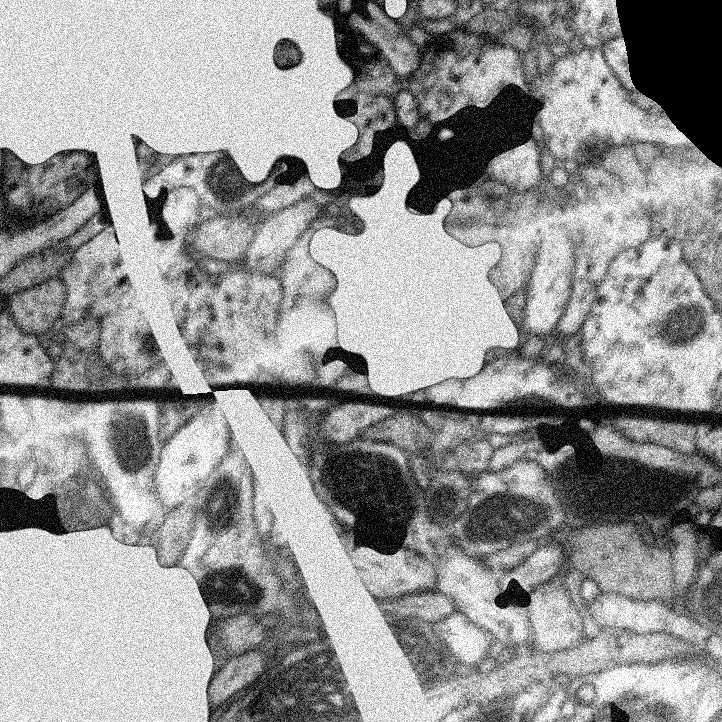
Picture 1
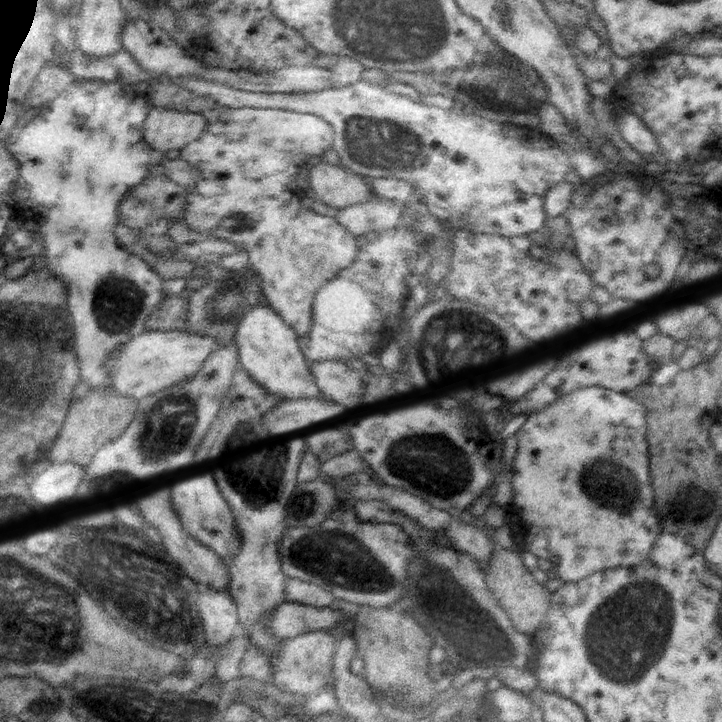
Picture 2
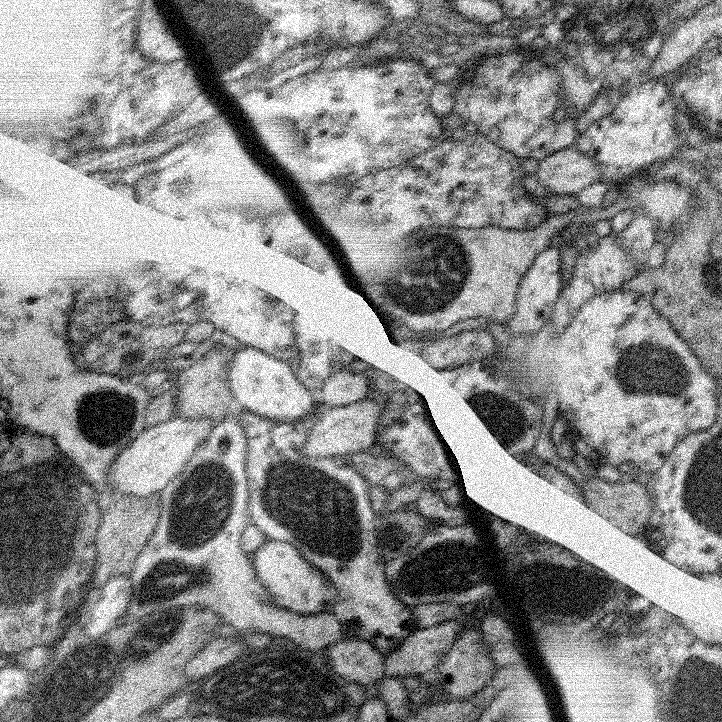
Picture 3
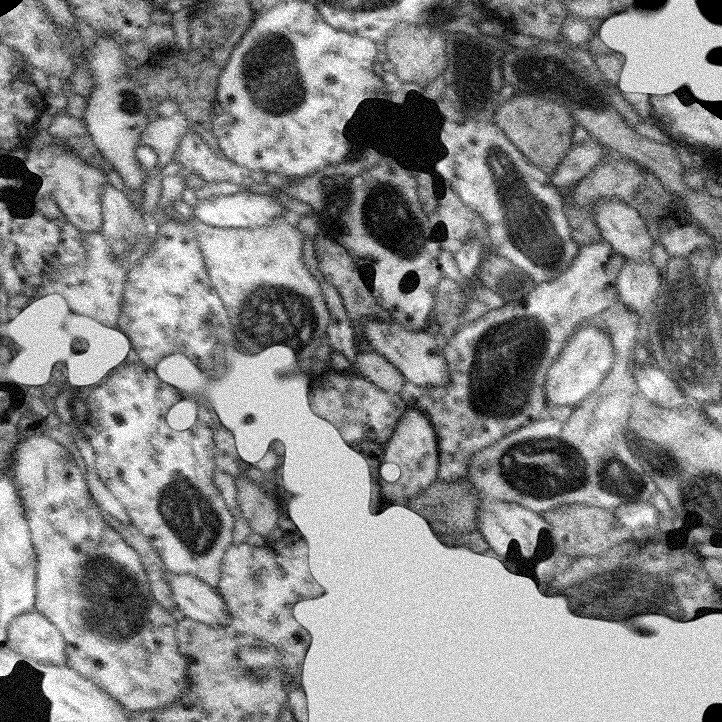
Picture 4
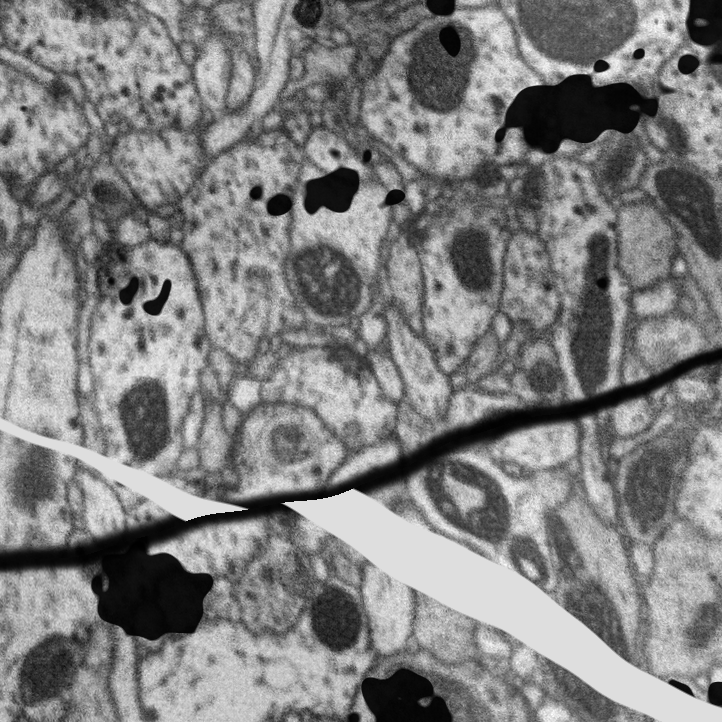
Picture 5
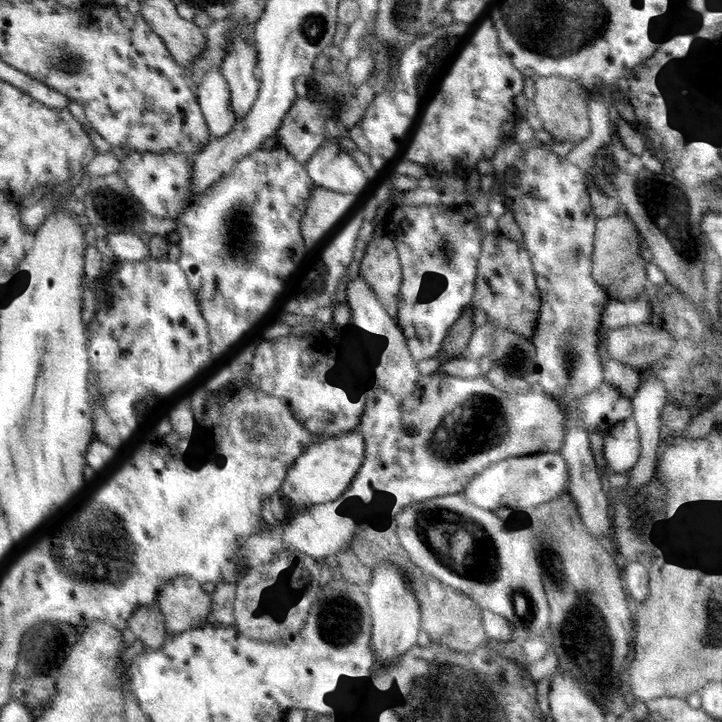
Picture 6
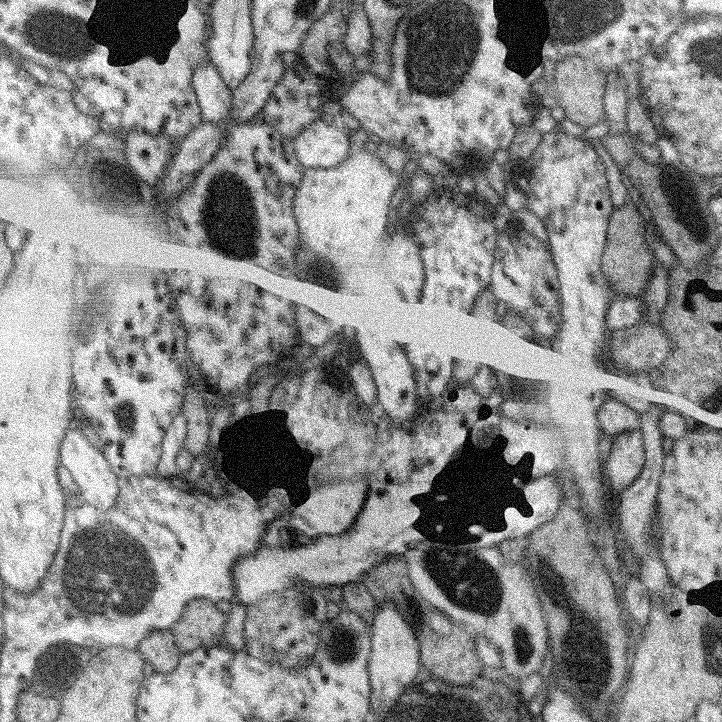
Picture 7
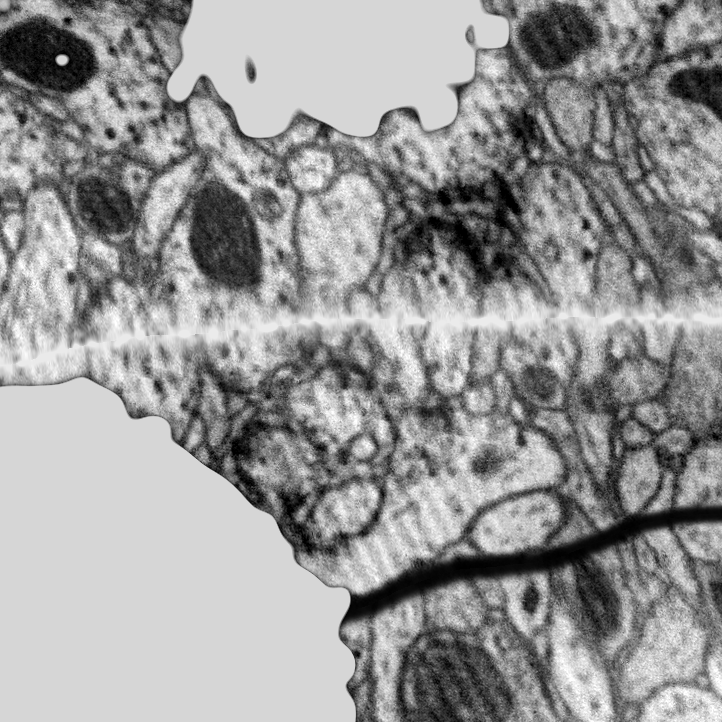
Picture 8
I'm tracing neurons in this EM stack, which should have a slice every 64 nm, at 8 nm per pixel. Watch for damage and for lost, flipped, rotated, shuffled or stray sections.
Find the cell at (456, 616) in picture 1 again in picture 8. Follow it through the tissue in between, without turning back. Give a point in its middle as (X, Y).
(638, 479)

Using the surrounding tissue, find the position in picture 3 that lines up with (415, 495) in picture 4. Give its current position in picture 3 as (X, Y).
(223, 373)

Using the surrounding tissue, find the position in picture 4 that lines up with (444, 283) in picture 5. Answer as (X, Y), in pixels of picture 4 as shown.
(380, 256)

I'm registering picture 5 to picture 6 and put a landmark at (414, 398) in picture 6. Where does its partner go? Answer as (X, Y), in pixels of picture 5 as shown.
(447, 416)

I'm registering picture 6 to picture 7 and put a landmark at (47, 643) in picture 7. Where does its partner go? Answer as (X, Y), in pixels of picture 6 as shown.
(33, 617)

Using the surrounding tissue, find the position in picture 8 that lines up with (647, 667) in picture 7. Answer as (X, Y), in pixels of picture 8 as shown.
(657, 623)

